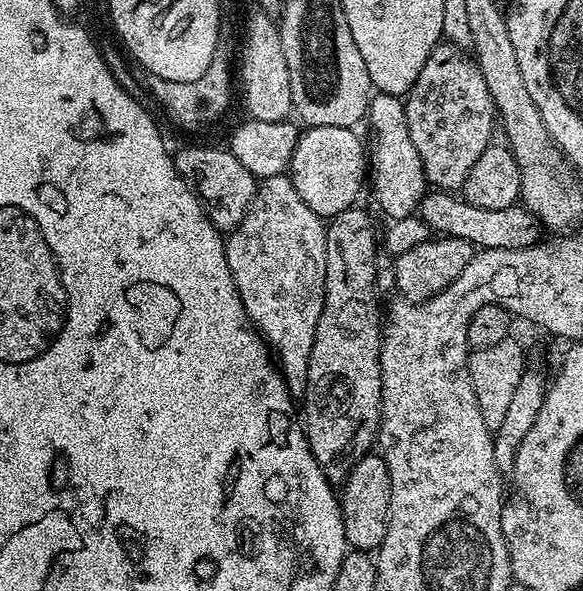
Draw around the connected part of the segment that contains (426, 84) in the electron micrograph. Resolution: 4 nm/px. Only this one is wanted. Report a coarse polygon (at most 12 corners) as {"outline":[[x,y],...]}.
{"outline":[[440,42],[407,92],[428,181],[462,182],[497,132],[479,63]]}

